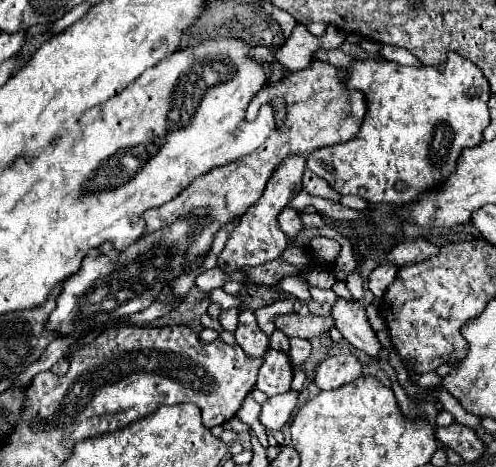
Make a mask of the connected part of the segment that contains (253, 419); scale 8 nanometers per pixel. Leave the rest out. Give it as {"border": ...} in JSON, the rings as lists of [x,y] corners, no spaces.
{"border":[[[247,395],[245,401],[243,401],[243,405],[241,405],[241,409],[239,409],[239,413],[237,413],[237,417],[243,423],[247,423],[251,427],[251,431],[257,435],[259,443],[263,447],[267,447],[267,431],[263,429],[263,423],[259,421],[259,409],[261,409],[261,405],[251,395]]]}

